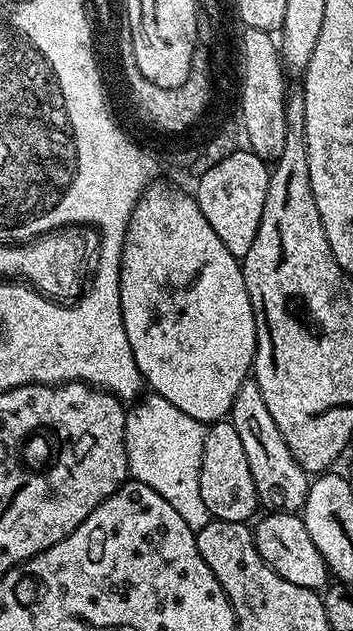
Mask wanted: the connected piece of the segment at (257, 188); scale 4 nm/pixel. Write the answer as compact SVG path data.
M236 150L198 177L199 185L193 188L197 206L201 214L205 214L209 226L213 226L217 238L225 242L229 254L240 258L249 254L253 238L257 238L257 226L261 226L261 210L265 210L265 190L269 190L270 177L268 161L250 150Z

